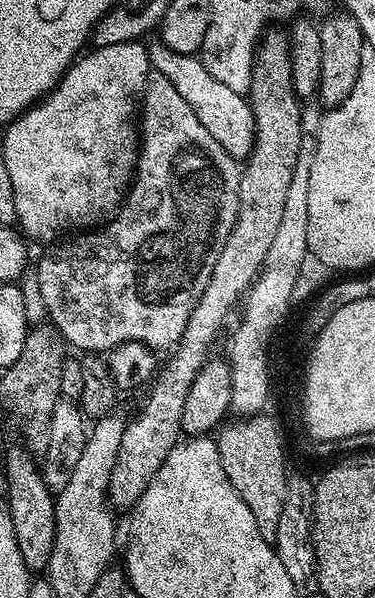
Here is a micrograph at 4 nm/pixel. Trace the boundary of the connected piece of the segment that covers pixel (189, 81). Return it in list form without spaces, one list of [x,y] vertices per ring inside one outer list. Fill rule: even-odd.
[[[161,42],[154,43],[147,44],[147,57],[151,59],[152,69],[167,76],[169,82],[173,82],[173,86],[177,86],[177,94],[181,94],[181,98],[185,98],[185,102],[189,102],[193,114],[197,114],[197,118],[201,118],[205,130],[209,130],[209,134],[213,134],[213,138],[217,138],[217,142],[221,142],[225,151],[232,154],[250,153],[255,140],[255,119],[251,113],[248,97],[242,92],[229,90],[229,86],[225,86],[225,82],[217,82],[217,78],[213,78],[213,74],[209,74],[209,70],[203,65],[203,61],[198,55],[177,54]]]

